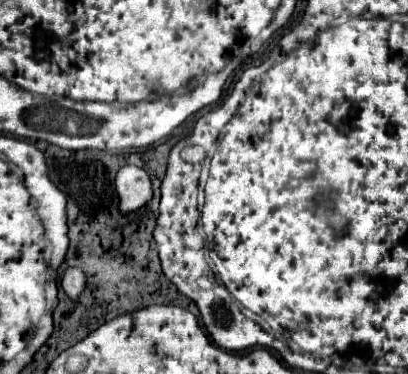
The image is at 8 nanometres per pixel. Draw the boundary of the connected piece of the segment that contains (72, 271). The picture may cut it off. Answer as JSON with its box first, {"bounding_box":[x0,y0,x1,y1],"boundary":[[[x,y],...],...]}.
{"bounding_box":[60,268,86,300],"boundary":[[[66,268],[64,274],[62,274],[62,280],[60,280],[64,292],[76,300],[80,296],[80,292],[84,290],[84,284],[86,284],[86,276],[80,268]]]}

